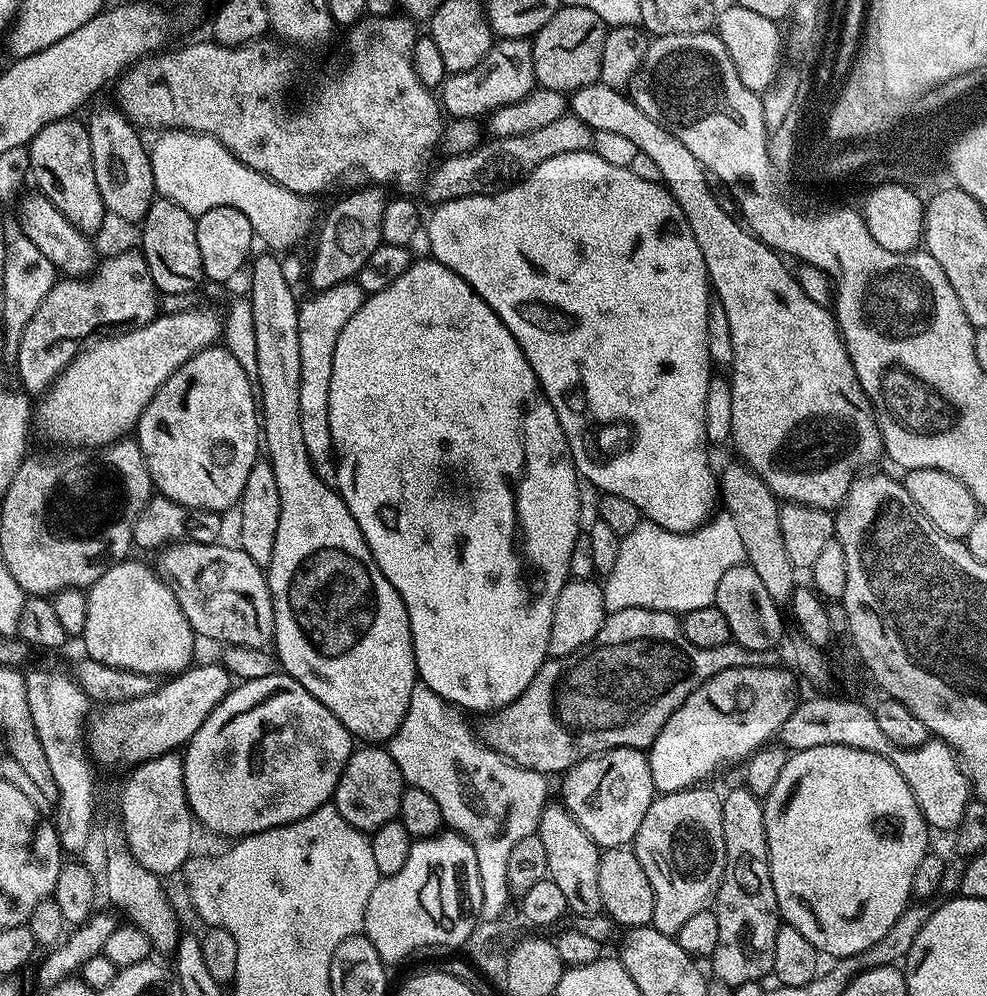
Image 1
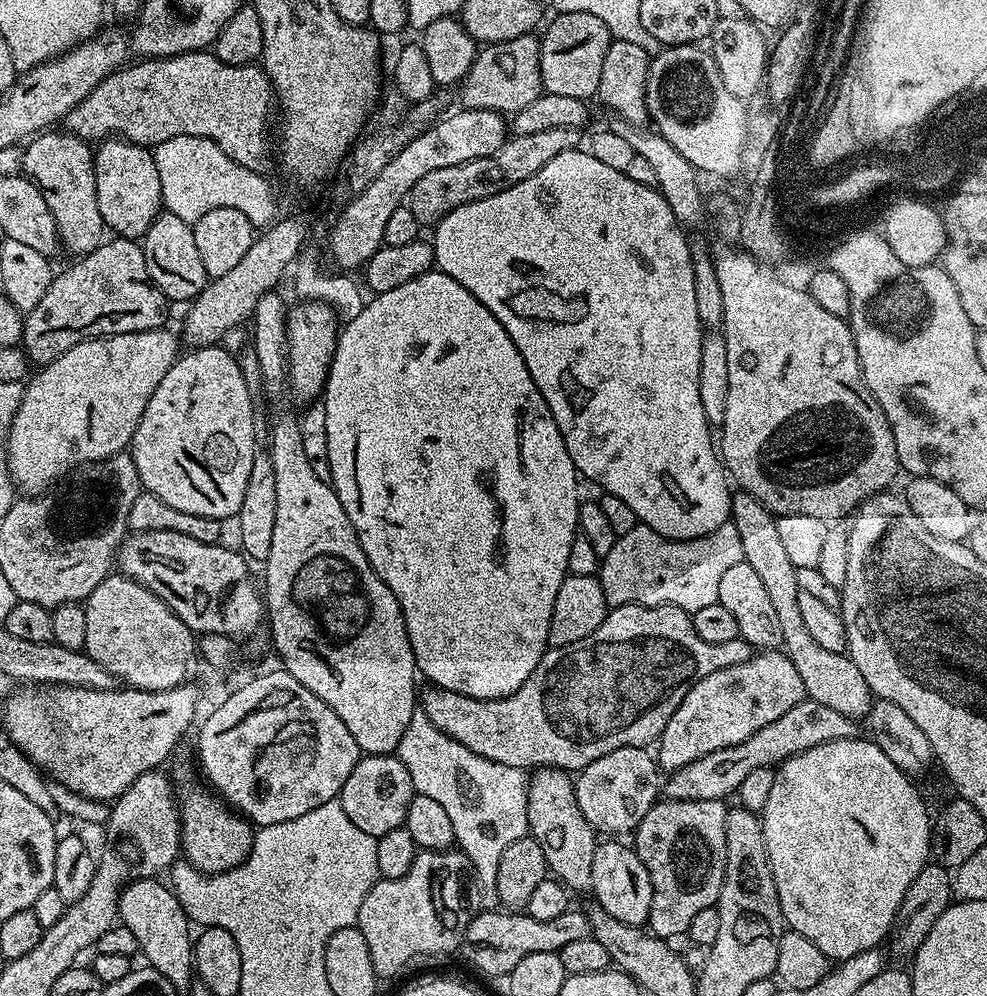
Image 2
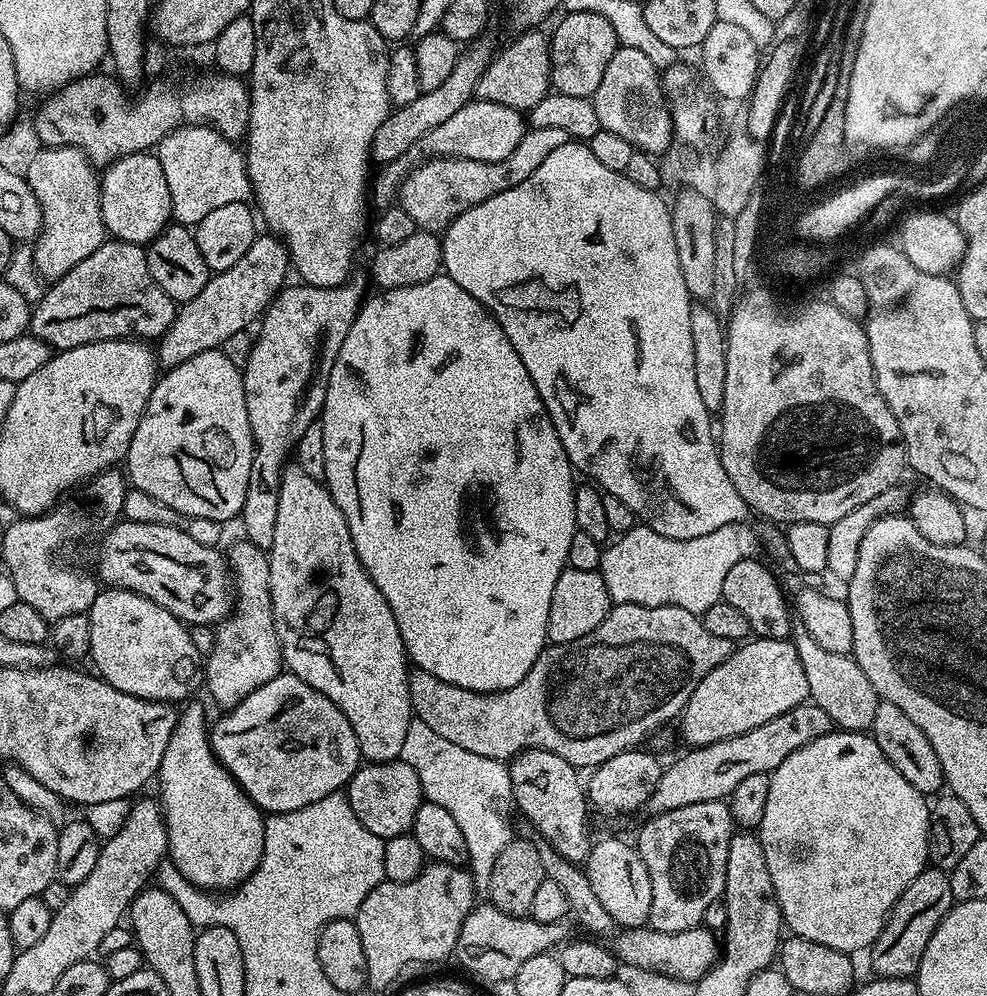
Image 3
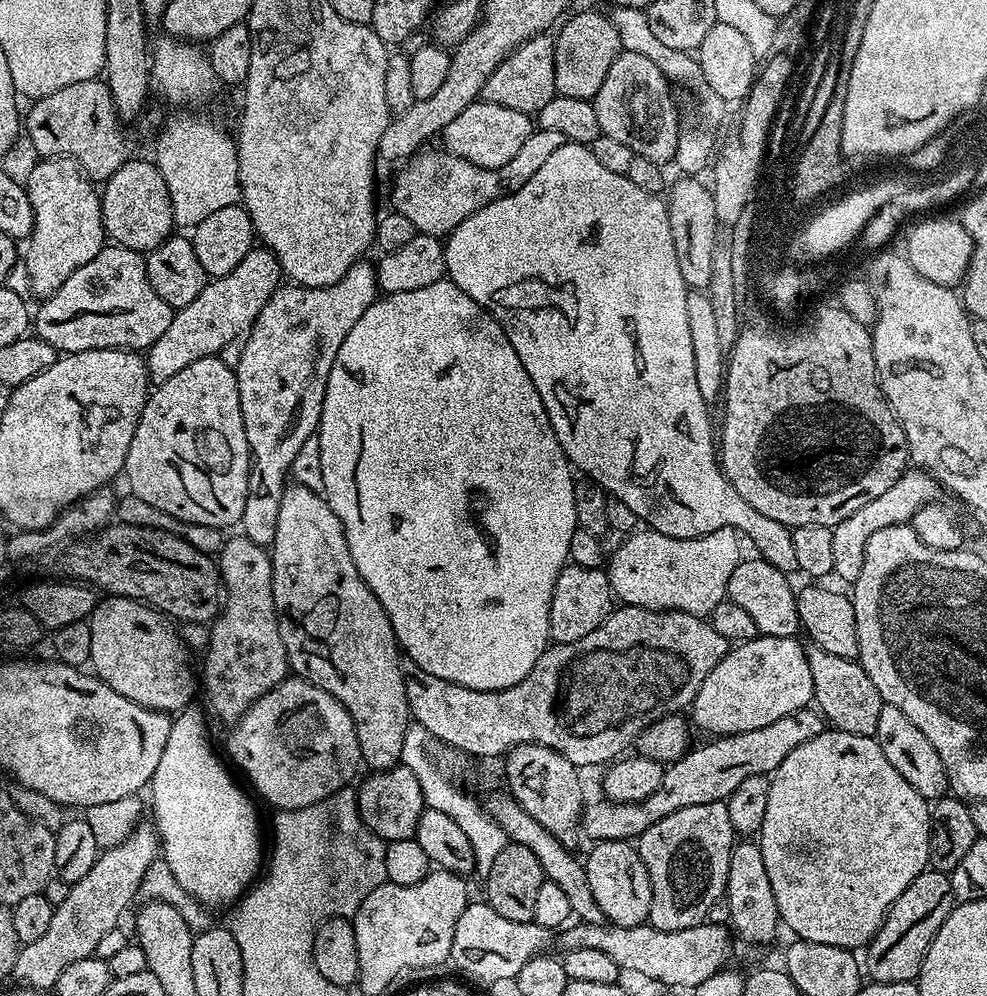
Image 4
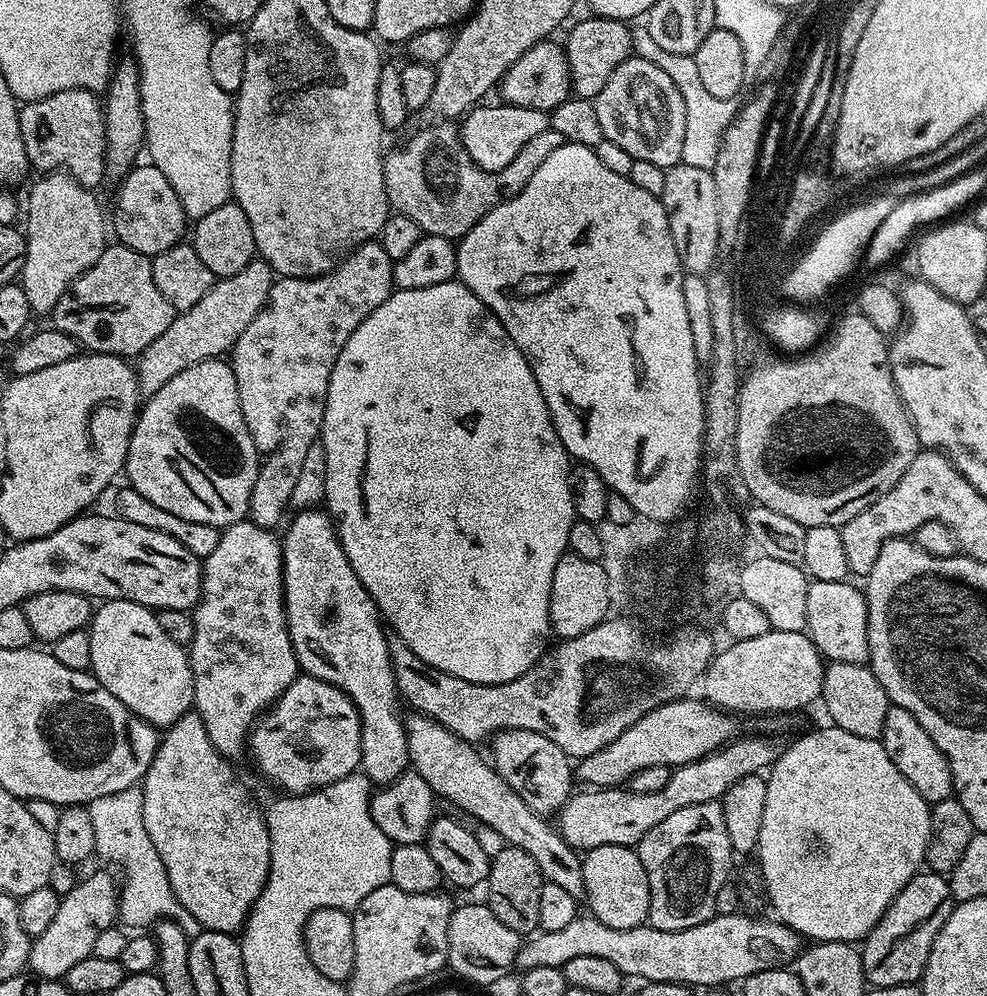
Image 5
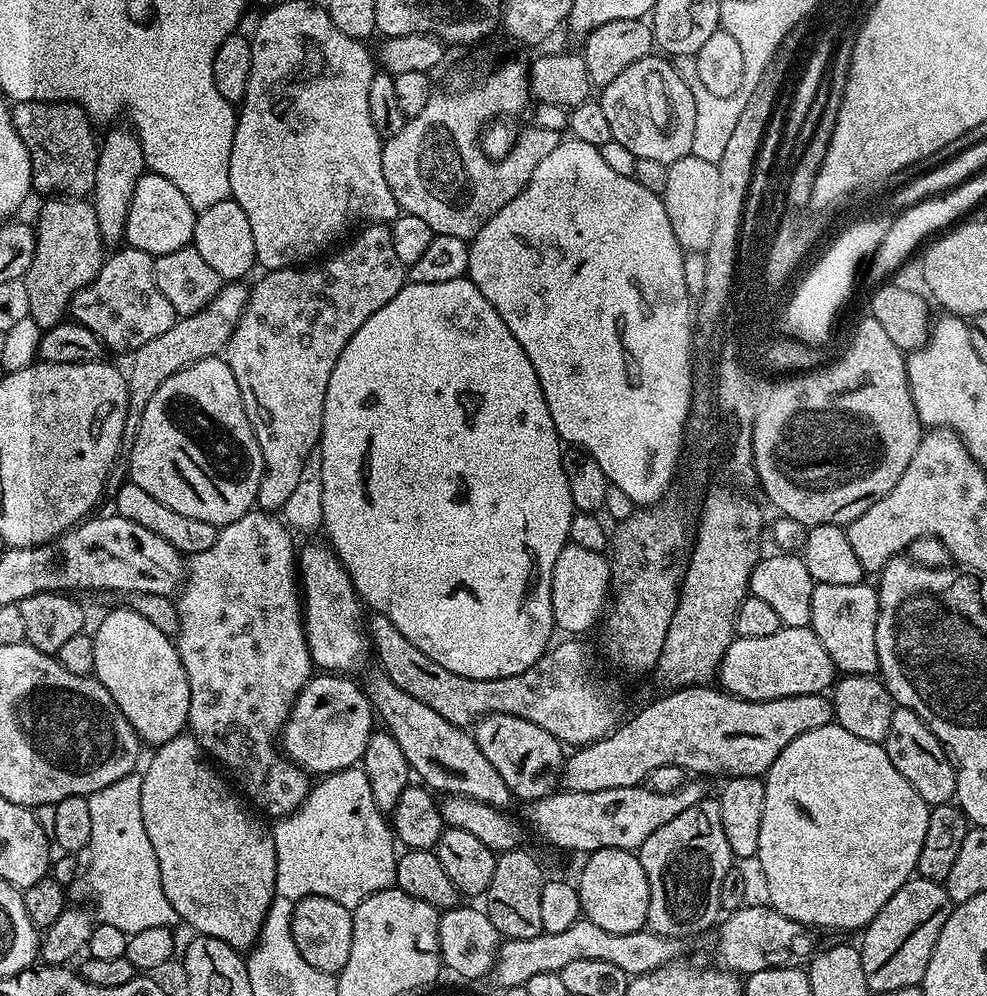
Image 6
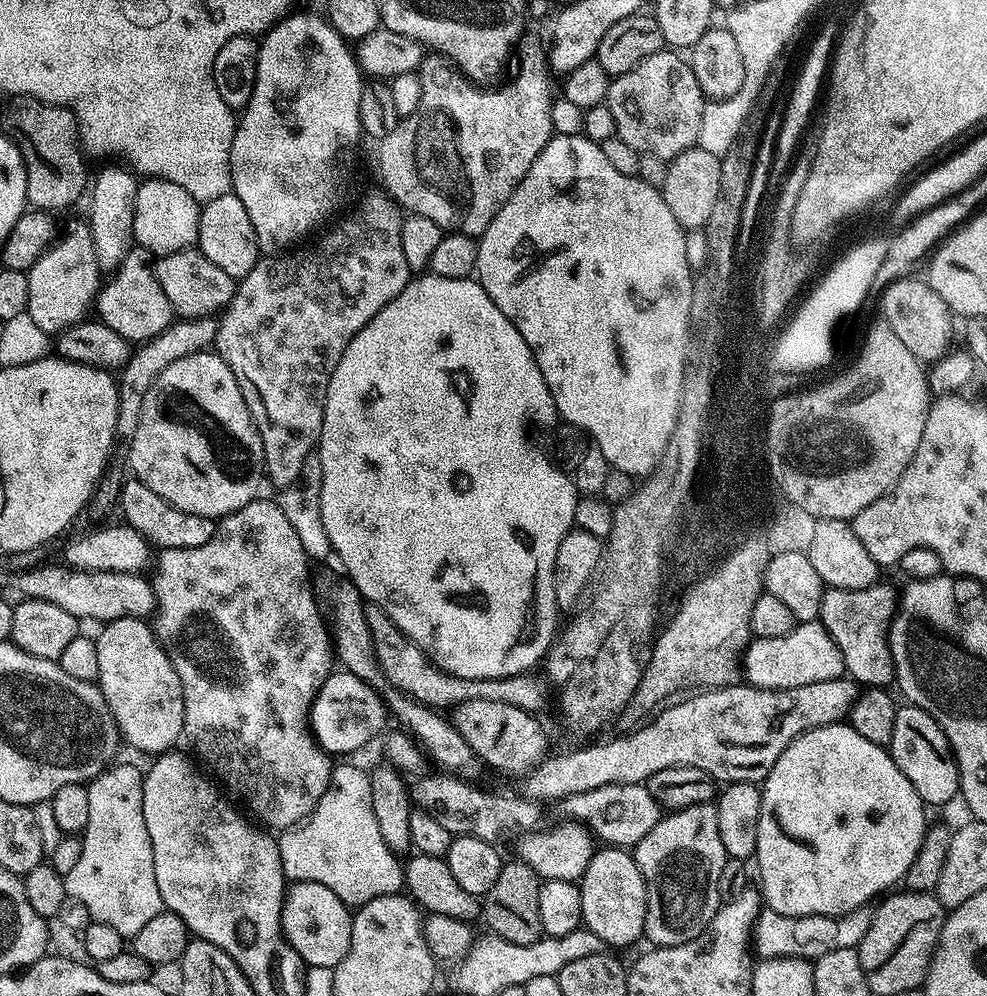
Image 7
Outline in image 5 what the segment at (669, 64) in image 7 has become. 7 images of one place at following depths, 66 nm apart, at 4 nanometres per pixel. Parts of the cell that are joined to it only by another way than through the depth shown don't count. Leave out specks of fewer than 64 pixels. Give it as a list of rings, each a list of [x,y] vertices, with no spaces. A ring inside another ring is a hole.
[[[635,54],[629,56],[610,74],[594,103],[605,140],[622,146],[633,160],[654,162],[654,166],[665,170],[681,163],[682,138],[686,138],[686,102],[678,94],[678,86],[670,82],[670,74],[658,70],[654,62],[646,62]]]

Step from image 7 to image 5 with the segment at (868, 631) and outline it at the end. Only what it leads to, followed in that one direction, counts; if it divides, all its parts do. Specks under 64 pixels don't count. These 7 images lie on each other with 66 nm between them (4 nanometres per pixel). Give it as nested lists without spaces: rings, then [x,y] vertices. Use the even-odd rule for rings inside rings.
[[[812,580],[806,590],[806,631],[828,662],[868,664],[868,607],[864,593],[848,580]]]

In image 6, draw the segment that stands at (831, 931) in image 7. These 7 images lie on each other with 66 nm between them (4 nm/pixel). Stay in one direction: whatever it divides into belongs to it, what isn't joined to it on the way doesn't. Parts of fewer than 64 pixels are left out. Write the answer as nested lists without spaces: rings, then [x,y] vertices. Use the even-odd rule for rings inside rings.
[[[767,903],[751,904],[723,917],[719,925],[720,933],[716,936],[716,960],[720,963],[717,965],[729,972],[751,974],[771,968],[791,968],[794,964],[792,955],[805,958],[813,955],[813,933],[805,925],[786,918],[786,914]]]

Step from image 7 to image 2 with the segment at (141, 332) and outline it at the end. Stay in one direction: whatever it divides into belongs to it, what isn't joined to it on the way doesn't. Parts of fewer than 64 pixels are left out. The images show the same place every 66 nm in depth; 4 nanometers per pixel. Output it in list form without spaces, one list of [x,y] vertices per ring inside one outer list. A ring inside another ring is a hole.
[[[108,238],[94,251],[71,262],[65,272],[53,275],[42,300],[24,316],[22,347],[33,365],[49,364],[78,342],[96,336],[165,327],[166,298],[150,278],[143,247],[137,241]]]

